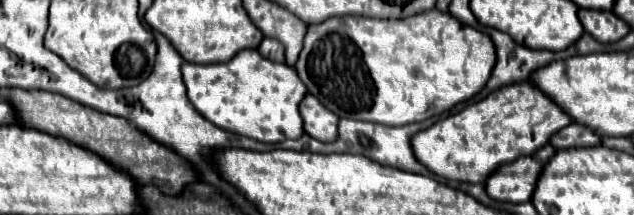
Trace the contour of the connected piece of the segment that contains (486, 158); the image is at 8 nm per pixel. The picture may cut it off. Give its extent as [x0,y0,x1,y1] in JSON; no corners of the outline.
[413,79,571,183]

